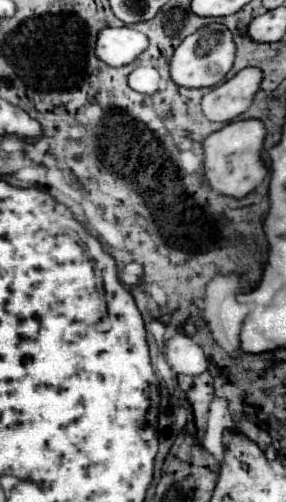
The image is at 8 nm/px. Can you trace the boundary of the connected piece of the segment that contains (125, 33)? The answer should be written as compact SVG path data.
M128 26L104 28L96 36L96 58L108 66L126 66L148 46L148 38Z

